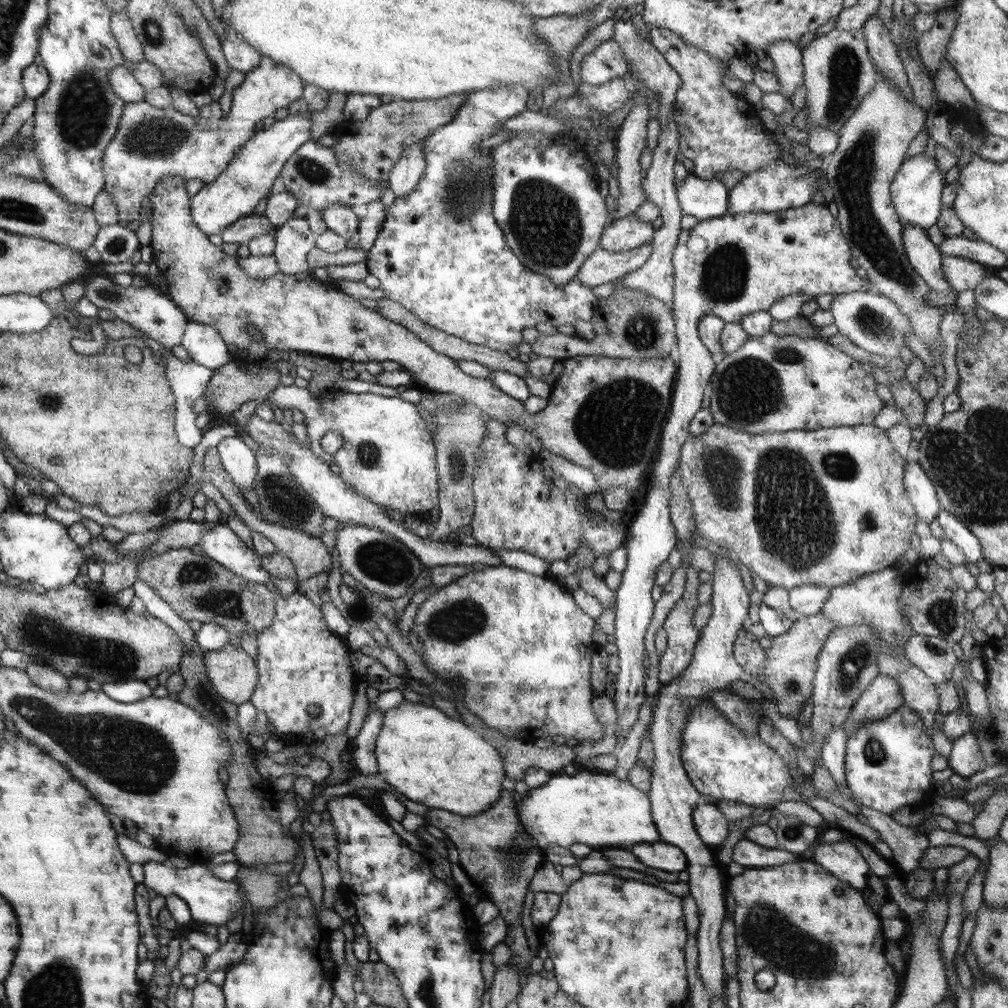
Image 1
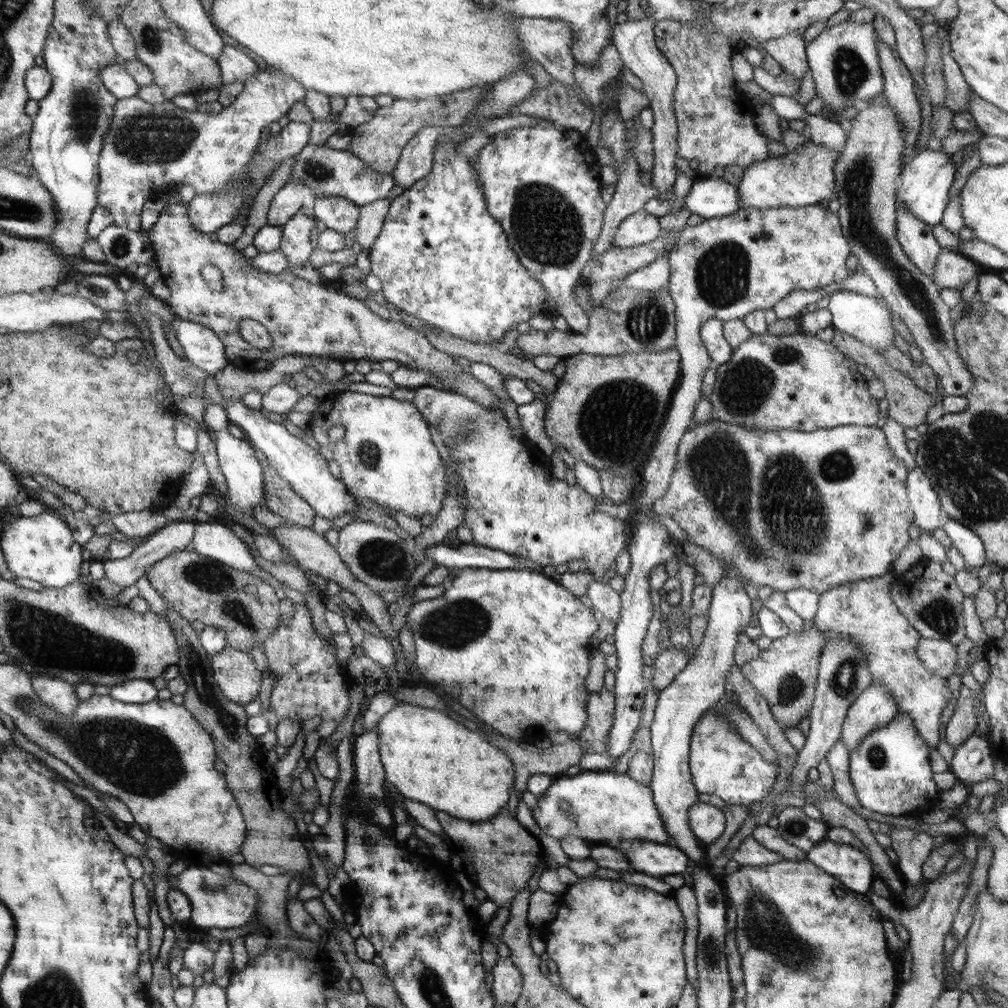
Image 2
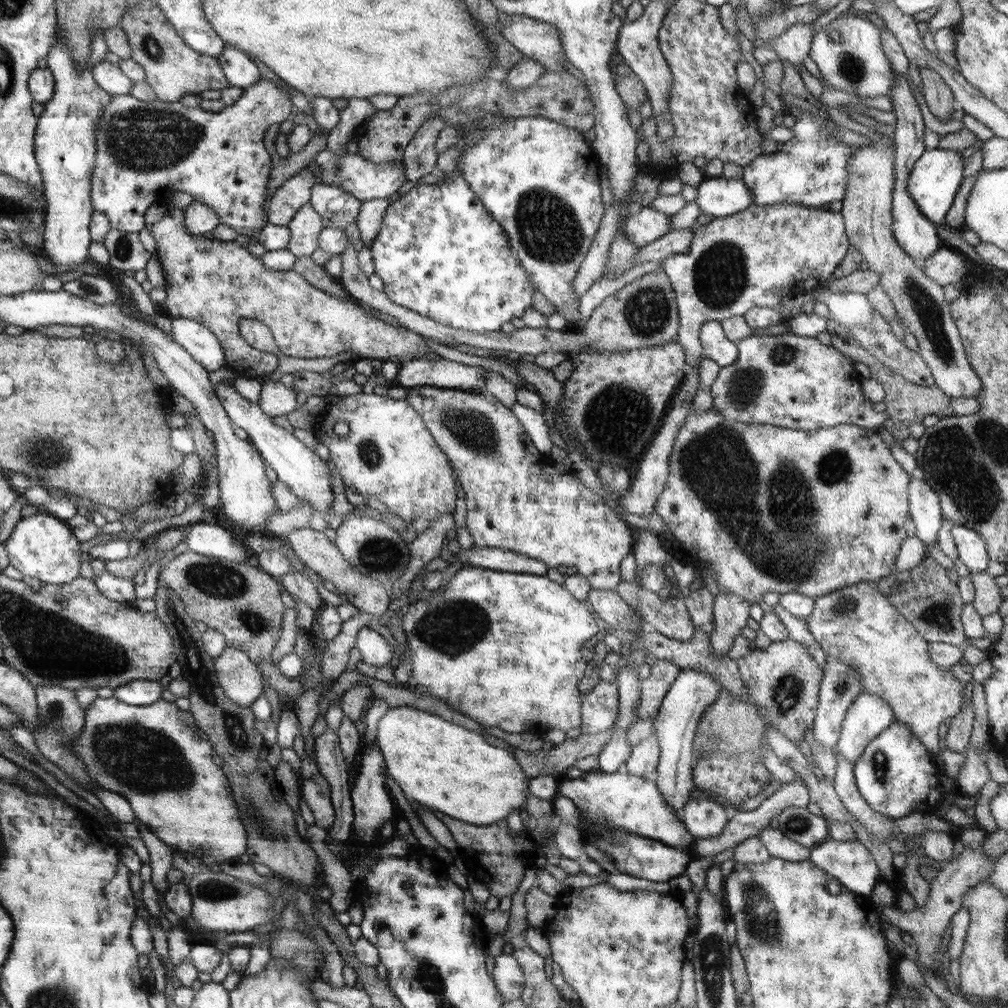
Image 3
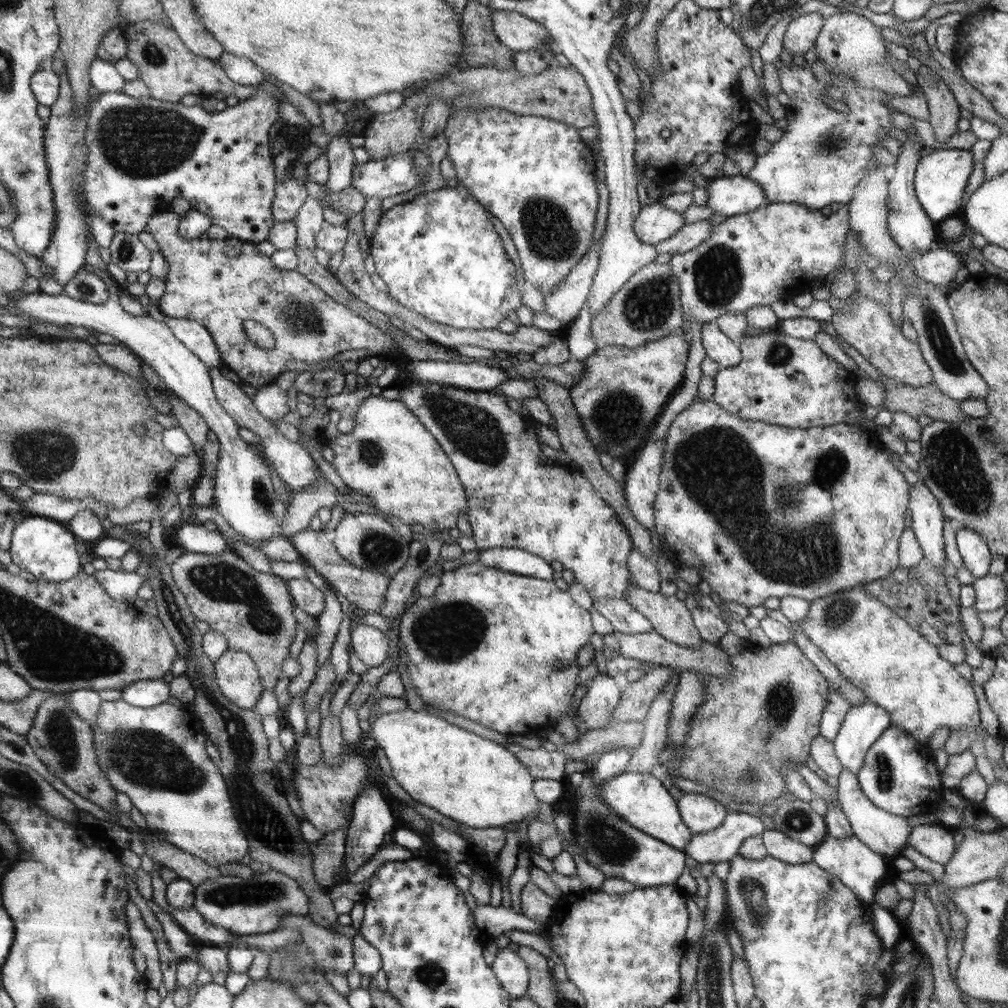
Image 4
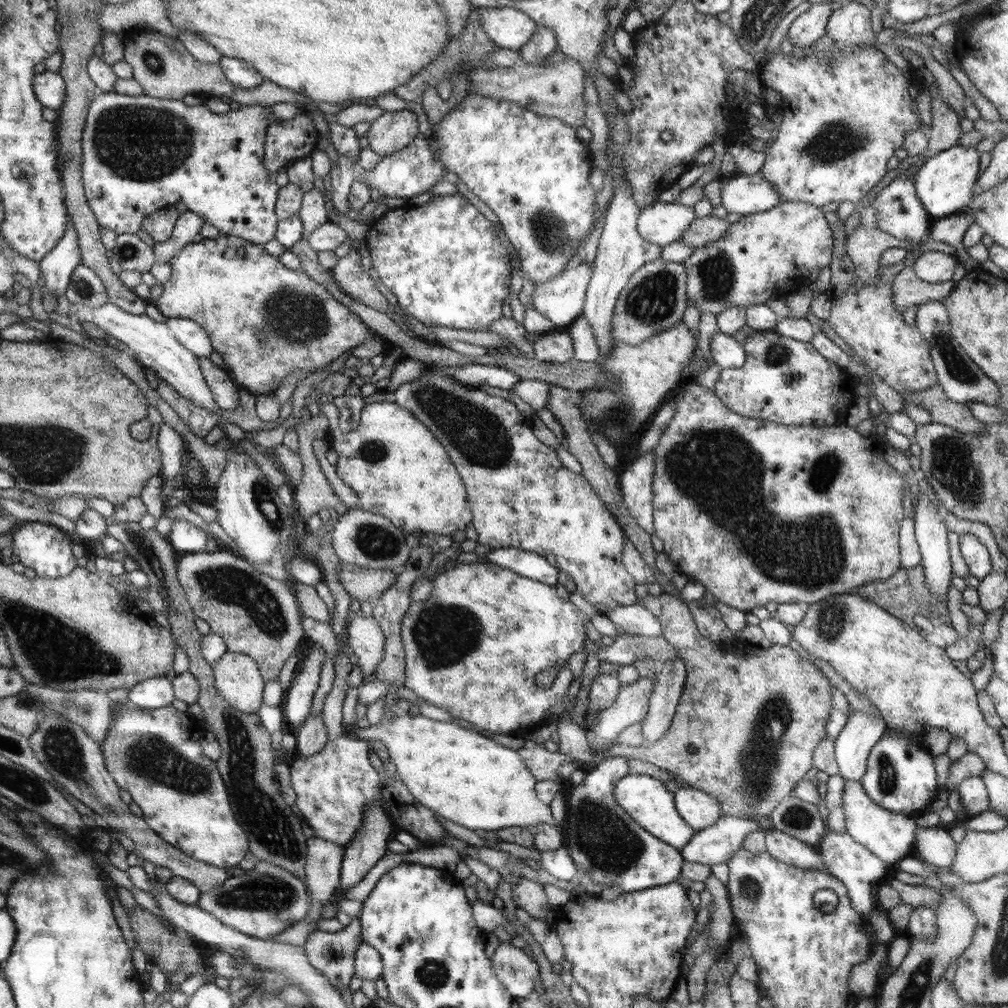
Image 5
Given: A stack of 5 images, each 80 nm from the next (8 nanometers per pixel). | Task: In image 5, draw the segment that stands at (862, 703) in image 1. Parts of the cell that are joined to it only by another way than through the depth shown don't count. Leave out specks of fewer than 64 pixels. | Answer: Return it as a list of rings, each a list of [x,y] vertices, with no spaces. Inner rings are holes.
[[[852,711],[834,741],[839,774],[845,779],[859,782],[866,772],[869,752],[887,729],[881,714]]]

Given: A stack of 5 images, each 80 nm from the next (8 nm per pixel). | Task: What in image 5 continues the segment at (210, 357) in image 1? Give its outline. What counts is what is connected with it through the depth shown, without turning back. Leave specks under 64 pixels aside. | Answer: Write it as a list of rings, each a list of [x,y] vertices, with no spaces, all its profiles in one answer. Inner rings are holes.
[[[170,318],[163,321],[170,327],[173,335],[199,358],[209,358],[213,346],[203,326],[187,318]]]

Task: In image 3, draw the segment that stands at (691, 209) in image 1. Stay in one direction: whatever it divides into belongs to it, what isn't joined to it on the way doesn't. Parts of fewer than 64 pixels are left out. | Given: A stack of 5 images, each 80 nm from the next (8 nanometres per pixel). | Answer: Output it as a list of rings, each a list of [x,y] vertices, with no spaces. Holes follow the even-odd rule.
[[[704,178],[693,200],[703,215],[728,217],[753,204],[753,194],[742,179]]]

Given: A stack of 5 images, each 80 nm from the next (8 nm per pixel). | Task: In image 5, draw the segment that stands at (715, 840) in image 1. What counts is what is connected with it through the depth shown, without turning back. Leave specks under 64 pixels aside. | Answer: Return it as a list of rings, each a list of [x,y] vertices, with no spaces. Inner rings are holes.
[[[680,787],[674,792],[674,802],[682,820],[694,830],[708,828],[723,815],[720,803],[694,787]]]

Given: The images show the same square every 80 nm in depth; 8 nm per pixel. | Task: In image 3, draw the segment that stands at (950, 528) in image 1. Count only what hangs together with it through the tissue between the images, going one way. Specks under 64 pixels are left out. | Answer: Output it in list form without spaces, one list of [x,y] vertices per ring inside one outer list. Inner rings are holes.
[[[954,523],[950,529],[955,540],[959,560],[970,572],[984,572],[988,568],[986,541],[971,528]]]

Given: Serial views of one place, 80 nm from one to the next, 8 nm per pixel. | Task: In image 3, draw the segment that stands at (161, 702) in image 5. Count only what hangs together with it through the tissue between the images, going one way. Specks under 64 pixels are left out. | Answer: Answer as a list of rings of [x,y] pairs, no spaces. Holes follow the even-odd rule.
[[[133,680],[114,689],[114,697],[132,706],[150,706],[162,700],[162,686],[156,680]]]

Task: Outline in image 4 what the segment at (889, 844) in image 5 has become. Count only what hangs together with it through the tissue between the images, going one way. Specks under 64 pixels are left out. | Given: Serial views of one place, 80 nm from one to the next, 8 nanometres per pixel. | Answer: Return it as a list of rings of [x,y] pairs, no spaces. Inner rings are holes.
[[[844,769],[839,774],[837,780],[837,802],[844,811],[853,830],[853,836],[864,841],[876,854],[882,855],[884,860],[889,862],[902,854],[902,848],[908,844],[912,826],[909,826],[907,817],[890,814],[875,804],[860,790],[857,775],[851,770]]]

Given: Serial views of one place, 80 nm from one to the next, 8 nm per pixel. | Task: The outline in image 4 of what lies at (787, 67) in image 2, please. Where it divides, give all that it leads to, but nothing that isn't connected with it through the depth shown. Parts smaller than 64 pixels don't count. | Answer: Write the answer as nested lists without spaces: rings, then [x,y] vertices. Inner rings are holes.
[[[818,12],[795,18],[786,27],[783,38],[783,50],[790,56],[803,56],[816,42],[816,37],[824,25],[824,17]]]

